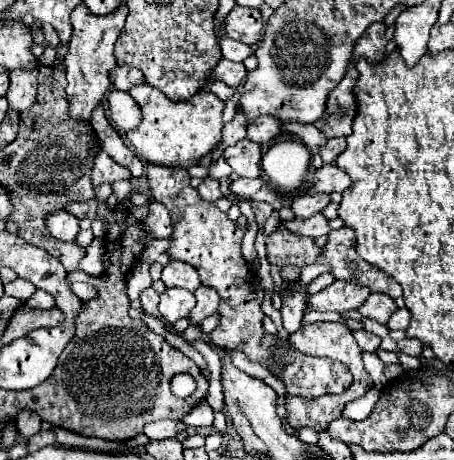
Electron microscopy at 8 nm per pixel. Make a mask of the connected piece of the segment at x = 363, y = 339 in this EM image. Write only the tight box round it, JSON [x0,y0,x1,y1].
[353,330,381,352]

